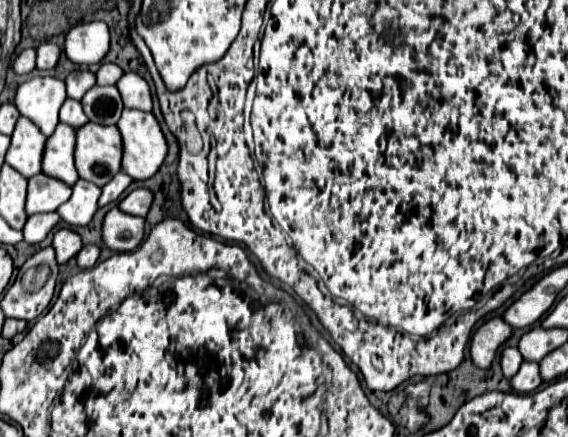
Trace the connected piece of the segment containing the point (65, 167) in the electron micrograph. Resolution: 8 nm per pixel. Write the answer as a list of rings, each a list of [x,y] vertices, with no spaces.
[[[59,123],[55,127],[55,133],[47,137],[41,171],[47,173],[49,177],[63,181],[65,185],[75,185],[79,175],[73,165],[73,147],[75,147],[75,129],[71,125]]]

